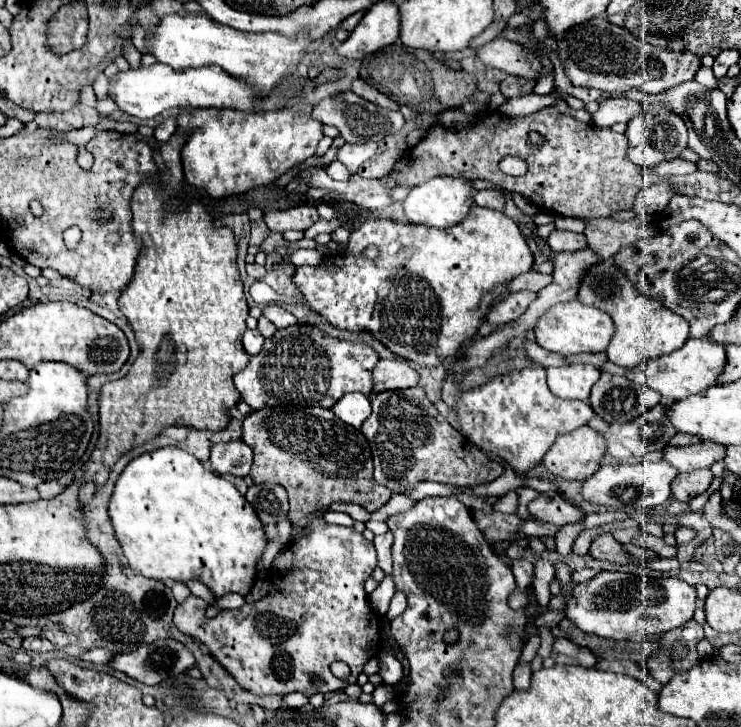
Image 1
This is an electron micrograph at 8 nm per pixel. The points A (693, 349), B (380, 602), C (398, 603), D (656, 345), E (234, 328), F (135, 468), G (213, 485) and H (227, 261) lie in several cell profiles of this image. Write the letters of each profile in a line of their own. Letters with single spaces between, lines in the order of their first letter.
A
B
C
D
E H
F G

